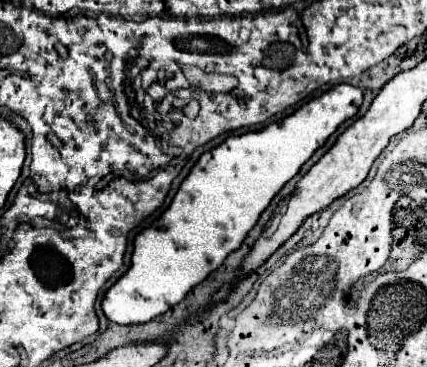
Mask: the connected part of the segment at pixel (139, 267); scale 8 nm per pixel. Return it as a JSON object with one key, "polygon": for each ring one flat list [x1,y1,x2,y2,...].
{"polygon":[[338,84,302,104,284,120,256,132,230,136,220,146,204,152,182,180,168,210,152,222,152,228,144,228,134,238,132,266,102,300,106,318,116,324,144,324,182,302,230,252,240,248,262,210,328,136,358,112,360,104,360,88]]}

